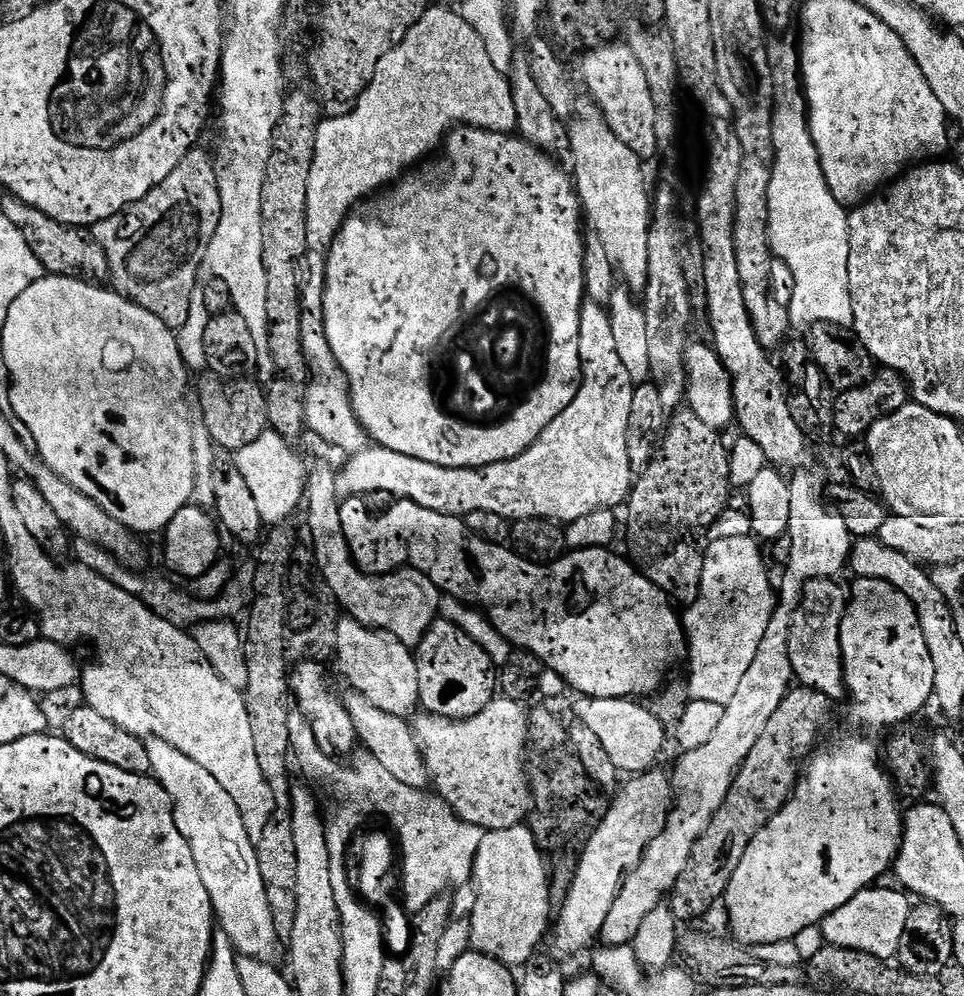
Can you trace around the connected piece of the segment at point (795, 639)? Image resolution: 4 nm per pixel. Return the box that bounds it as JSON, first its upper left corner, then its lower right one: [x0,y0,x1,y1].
[790,579,850,702]

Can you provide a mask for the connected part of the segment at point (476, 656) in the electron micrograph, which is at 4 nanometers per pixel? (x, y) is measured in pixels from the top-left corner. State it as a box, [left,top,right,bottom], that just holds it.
[415,618,498,720]

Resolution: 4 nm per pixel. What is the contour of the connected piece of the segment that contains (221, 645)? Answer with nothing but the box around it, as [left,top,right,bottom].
[74,538,256,691]

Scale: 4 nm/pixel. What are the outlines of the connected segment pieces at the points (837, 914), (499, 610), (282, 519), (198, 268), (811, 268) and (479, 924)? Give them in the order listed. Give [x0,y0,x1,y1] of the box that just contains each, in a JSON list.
[[822,887,910,961],[340,496,686,697],[234,430,309,526],[90,146,222,330],[768,40,854,325],[470,824,554,970]]

